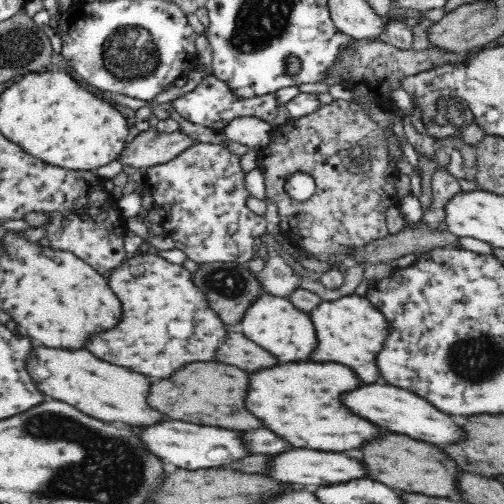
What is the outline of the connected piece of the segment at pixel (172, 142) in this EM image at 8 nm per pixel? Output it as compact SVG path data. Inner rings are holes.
M156 128L140 132L127 143L124 152L120 154L122 164L136 167L140 170L146 167L166 164L184 151L192 148L198 140L184 134L182 130L175 132L159 132Z

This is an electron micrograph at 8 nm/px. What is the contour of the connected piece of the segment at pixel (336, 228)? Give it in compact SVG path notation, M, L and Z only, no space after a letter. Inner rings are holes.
M333 100L310 116L289 117L280 122L272 142L258 149L257 154L265 182L264 200L276 204L281 236L314 253L331 268L346 261L344 250L386 237L386 212L397 205L398 199L390 184L399 176L390 166L386 134L359 103L346 100ZM294 171L304 171L315 178L316 194L307 202L298 203L285 193L284 183Z

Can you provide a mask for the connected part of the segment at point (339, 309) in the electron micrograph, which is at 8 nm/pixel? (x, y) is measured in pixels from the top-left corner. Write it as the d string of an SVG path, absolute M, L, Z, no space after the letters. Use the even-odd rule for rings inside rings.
M358 294L346 295L334 301L323 301L312 312L312 320L316 324L320 348L312 354L312 360L316 362L340 362L356 370L356 374L366 382L374 384L382 378L382 372L378 368L378 354L382 352L391 335L391 324L387 316L375 307L366 296Z

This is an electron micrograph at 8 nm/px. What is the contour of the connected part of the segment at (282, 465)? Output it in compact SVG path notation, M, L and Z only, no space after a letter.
M298 450L298 452L286 452L276 458L272 474L278 480L290 482L290 484L318 484L318 486L330 486L340 482L350 482L354 478L366 478L370 476L370 470L366 464L358 458L338 454L338 452L316 452L316 450Z

